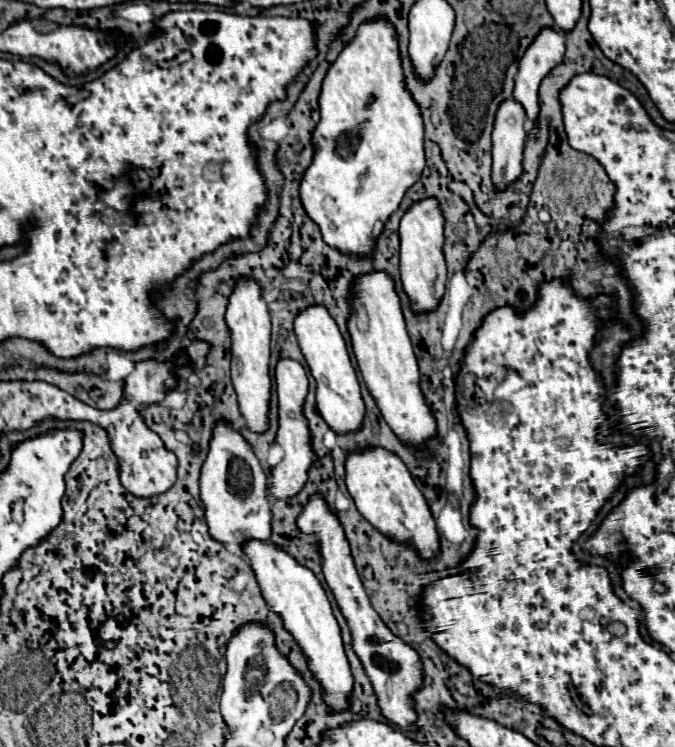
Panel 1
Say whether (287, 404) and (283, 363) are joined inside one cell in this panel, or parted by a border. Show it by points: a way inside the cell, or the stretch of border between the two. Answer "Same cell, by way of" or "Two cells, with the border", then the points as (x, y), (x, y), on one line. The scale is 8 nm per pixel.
Same cell, by way of (288, 384)

